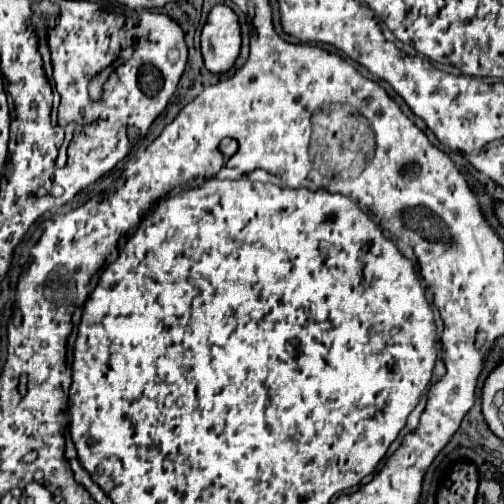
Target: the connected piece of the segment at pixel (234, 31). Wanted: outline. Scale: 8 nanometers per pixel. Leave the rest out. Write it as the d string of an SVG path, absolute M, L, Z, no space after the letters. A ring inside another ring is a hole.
M216 5L208 15L200 41L206 69L212 73L226 73L234 67L240 47L242 35L236 13L226 5Z

